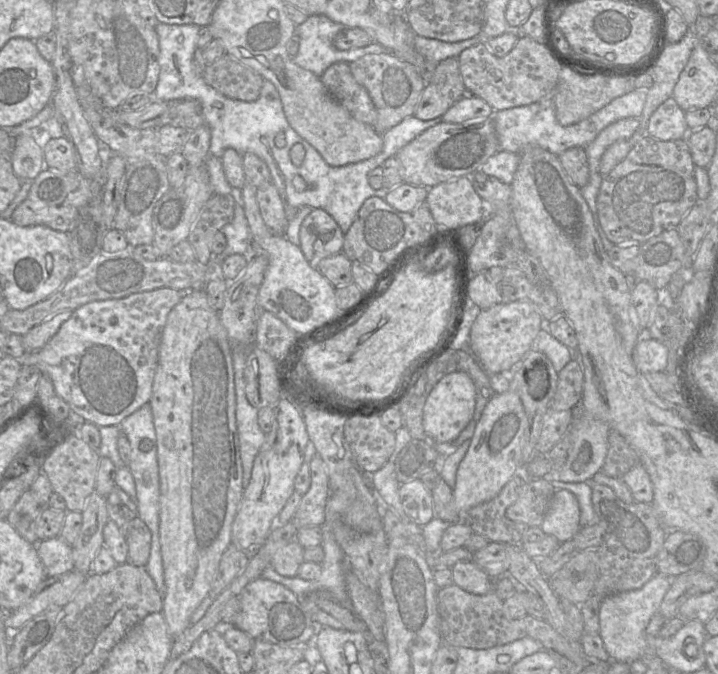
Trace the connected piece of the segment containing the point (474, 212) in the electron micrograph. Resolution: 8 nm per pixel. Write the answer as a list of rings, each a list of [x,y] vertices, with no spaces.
[[[469,176],[429,188],[426,203],[438,229],[445,232],[459,231],[486,218],[486,203],[475,191]]]

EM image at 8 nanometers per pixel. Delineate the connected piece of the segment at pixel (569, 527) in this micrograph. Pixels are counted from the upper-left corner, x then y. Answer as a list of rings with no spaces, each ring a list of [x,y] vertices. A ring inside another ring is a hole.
[[[556,490],[553,495],[549,508],[544,516],[540,528],[548,535],[555,537],[560,544],[572,540],[581,529],[580,523],[580,507],[577,498],[568,490]]]

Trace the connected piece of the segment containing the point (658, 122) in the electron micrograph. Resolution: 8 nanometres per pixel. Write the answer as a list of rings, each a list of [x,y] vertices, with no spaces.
[[[671,96],[652,113],[646,134],[661,141],[685,138],[690,132],[685,112]]]

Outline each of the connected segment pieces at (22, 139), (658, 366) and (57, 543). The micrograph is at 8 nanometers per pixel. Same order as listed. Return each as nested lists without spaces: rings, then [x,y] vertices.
[[[20,134],[14,138],[10,159],[12,169],[20,180],[32,181],[42,170],[49,169],[45,164],[43,148],[31,134]]]
[[[640,339],[632,354],[637,370],[641,374],[663,372],[668,361],[668,347],[655,339]]]
[[[59,536],[39,541],[37,553],[47,577],[54,577],[74,570],[72,546]]]

